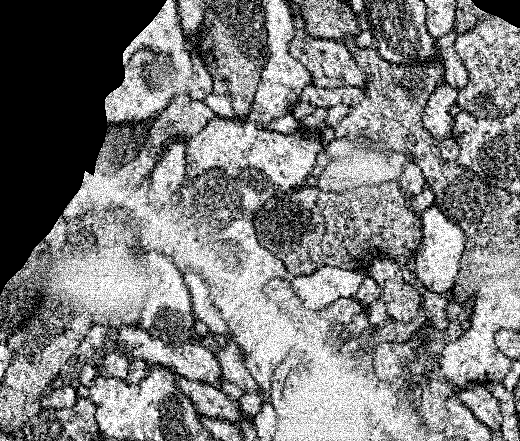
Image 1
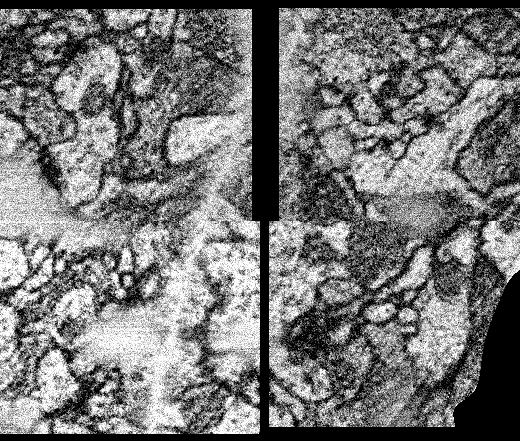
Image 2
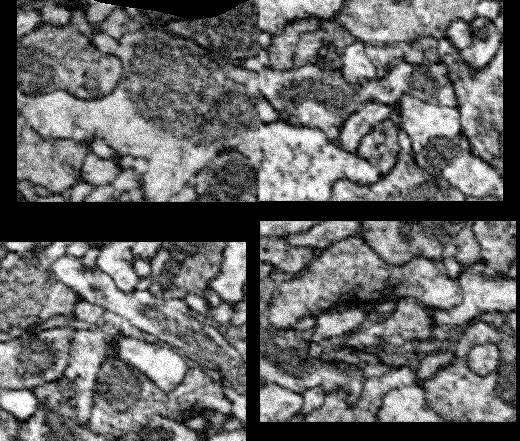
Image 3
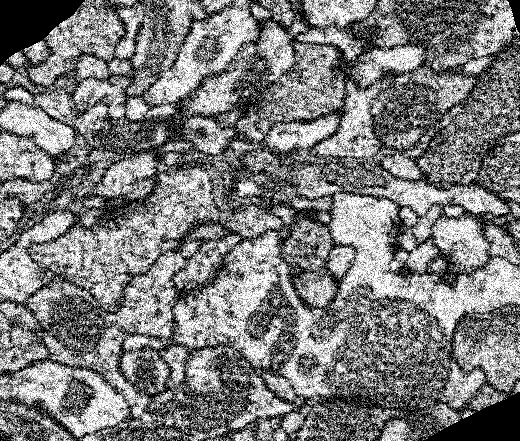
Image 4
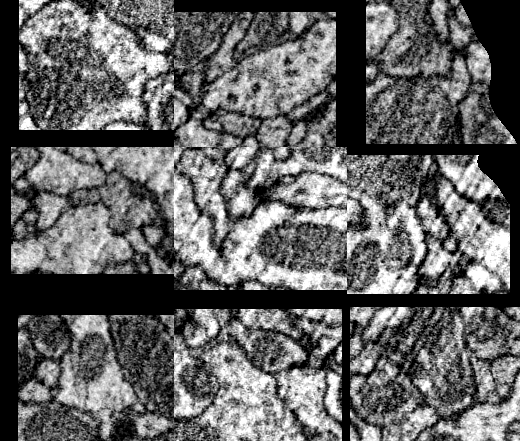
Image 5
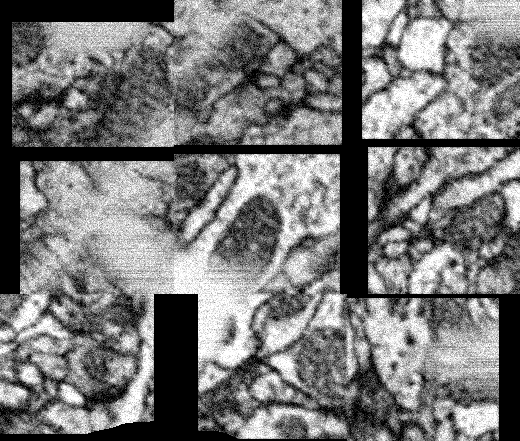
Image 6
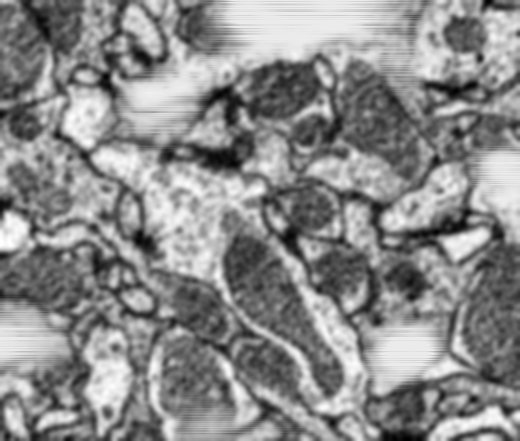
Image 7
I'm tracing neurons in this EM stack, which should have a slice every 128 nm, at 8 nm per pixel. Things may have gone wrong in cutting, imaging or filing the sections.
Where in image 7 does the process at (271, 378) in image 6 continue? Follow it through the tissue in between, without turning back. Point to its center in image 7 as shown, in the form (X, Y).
(264, 431)

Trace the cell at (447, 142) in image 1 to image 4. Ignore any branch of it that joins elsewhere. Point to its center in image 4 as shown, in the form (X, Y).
(306, 250)

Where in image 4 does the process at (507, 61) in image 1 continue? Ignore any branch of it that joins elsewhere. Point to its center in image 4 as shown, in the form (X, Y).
(402, 113)

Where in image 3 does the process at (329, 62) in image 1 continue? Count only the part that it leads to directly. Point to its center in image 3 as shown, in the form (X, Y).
(98, 171)

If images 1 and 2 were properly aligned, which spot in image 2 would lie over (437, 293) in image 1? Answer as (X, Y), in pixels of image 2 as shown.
(148, 160)

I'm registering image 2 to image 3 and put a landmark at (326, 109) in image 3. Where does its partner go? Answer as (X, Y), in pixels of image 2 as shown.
(309, 344)

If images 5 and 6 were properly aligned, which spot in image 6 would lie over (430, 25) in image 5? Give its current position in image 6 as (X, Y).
(387, 430)

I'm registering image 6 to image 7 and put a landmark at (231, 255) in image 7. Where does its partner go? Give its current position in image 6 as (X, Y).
(274, 217)

